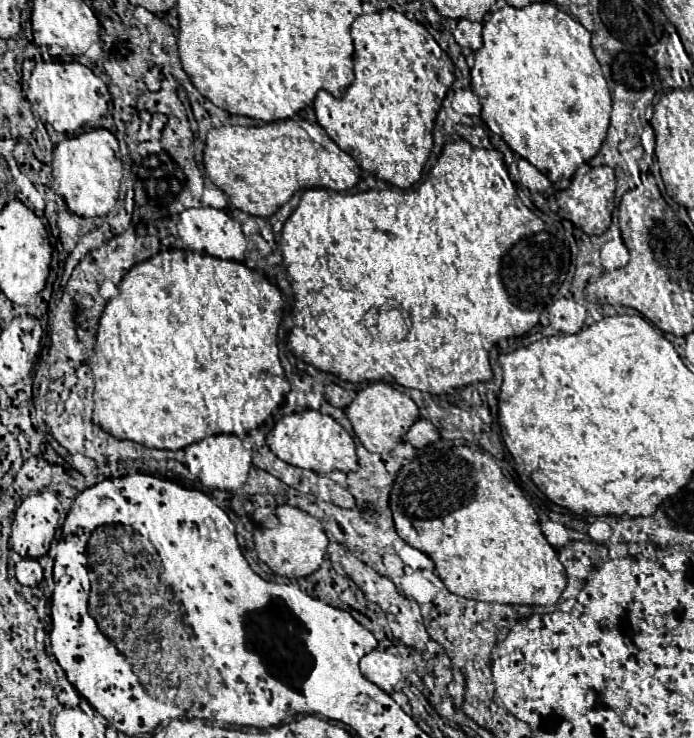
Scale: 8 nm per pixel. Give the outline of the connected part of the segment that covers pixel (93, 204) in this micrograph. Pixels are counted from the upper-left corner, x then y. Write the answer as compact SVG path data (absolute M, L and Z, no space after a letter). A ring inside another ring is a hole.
M102 128L66 138L54 148L52 192L64 200L70 214L78 218L98 218L114 208L122 178L122 164L116 158L116 148L118 142L114 136Z

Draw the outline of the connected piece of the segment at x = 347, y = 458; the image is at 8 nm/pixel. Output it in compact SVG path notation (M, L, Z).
M304 410L304 412L292 412L276 422L272 432L266 438L268 448L274 456L278 456L282 462L306 470L314 470L318 474L330 474L334 470L338 472L352 472L358 470L358 460L354 452L354 440L350 434L330 416L316 412L316 410Z

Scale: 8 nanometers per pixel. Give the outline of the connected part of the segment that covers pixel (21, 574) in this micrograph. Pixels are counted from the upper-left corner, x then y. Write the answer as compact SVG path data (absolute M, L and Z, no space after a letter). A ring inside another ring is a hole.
M20 560L14 566L14 574L20 586L36 586L42 580L42 568L36 564L36 560Z

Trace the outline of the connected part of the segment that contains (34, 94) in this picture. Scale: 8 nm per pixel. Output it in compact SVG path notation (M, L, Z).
M40 62L32 70L30 82L28 82L28 94L26 100L36 110L38 118L46 124L50 124L56 132L62 134L74 134L84 124L96 122L110 102L108 86L96 78L88 68L76 62Z

